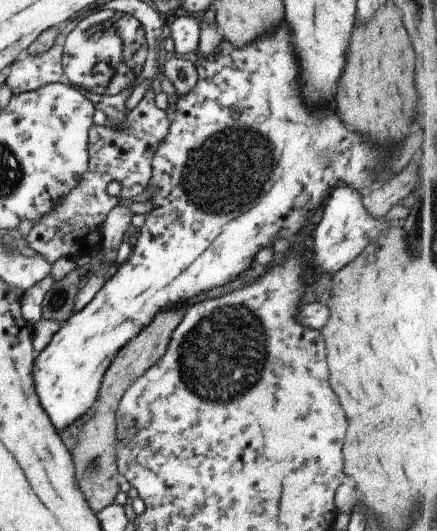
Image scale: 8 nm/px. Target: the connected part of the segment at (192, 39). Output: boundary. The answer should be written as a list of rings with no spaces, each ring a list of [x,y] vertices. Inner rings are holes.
[[[180,16],[168,21],[165,36],[172,40],[176,54],[186,54],[196,50],[200,36],[199,28],[200,25],[194,17]]]

